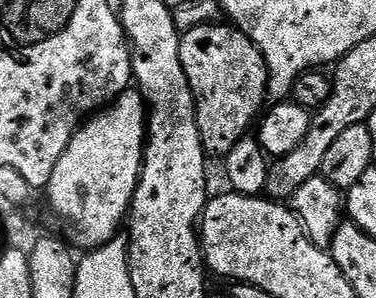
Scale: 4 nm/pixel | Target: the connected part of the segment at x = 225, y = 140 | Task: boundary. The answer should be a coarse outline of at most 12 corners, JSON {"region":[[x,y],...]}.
{"region":[[228,23],[180,58],[204,152],[223,159],[266,101],[266,63]]}

